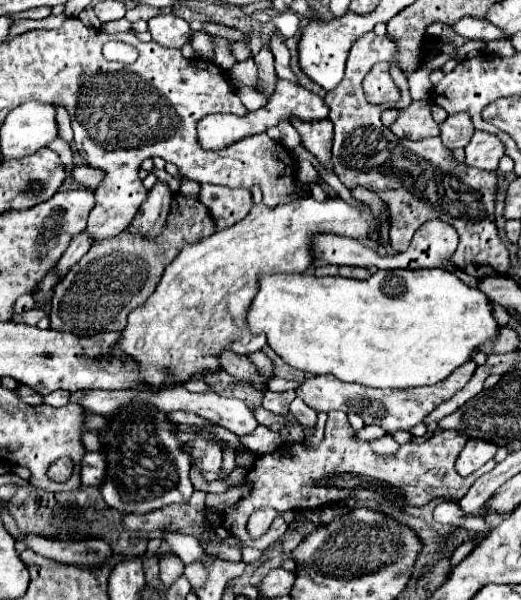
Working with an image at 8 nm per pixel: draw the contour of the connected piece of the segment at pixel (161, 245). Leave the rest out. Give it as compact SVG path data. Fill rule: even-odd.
M174 193L164 235L148 239L144 235L132 235L128 229L124 229L110 239L94 241L90 251L74 267L70 267L54 289L50 329L74 335L96 335L124 329L128 313L156 291L164 271L164 255L168 265L184 243L198 241L214 231L214 219L206 205L202 205L198 199Z

